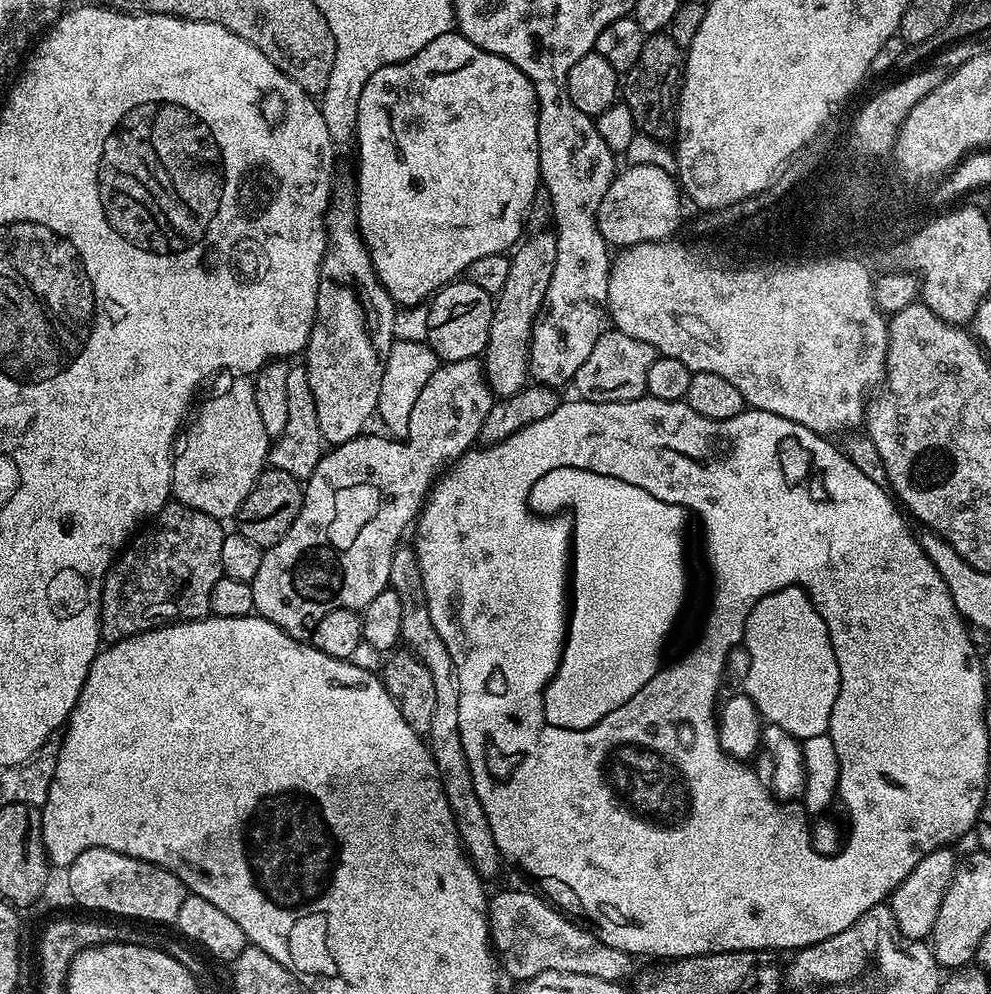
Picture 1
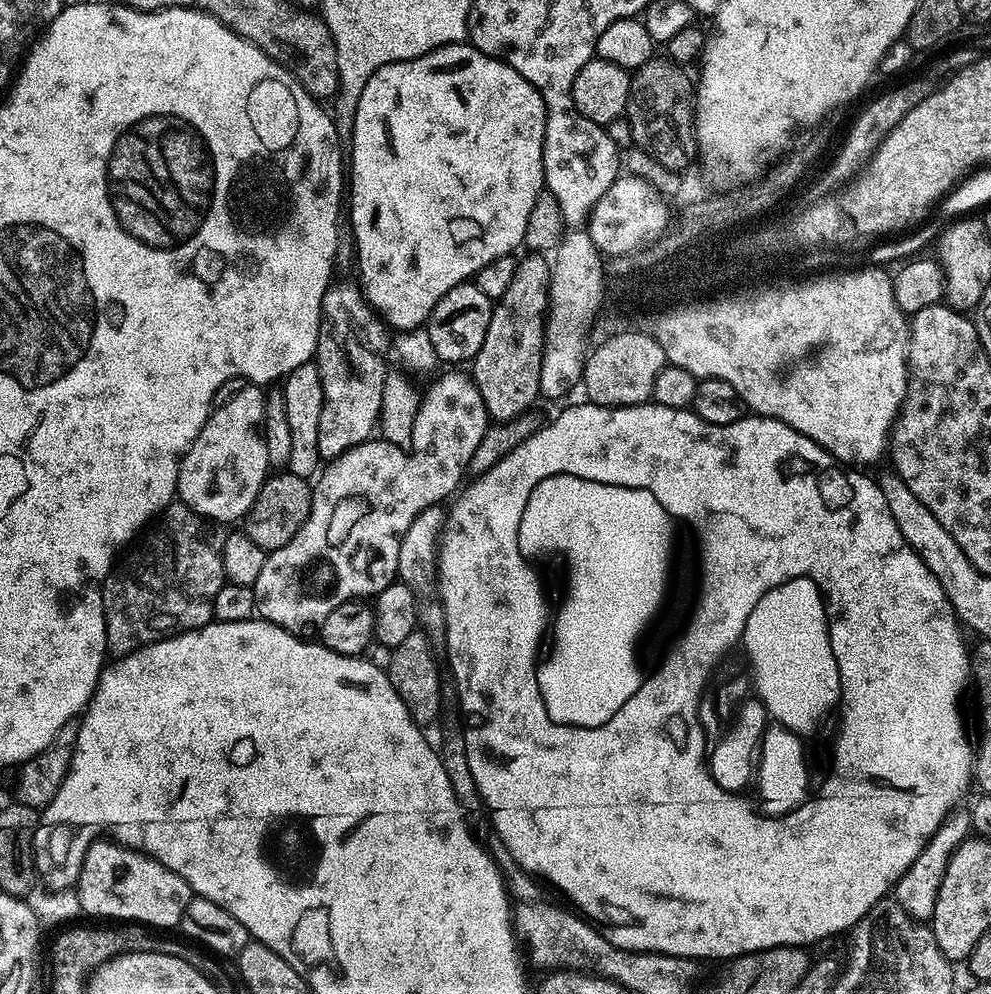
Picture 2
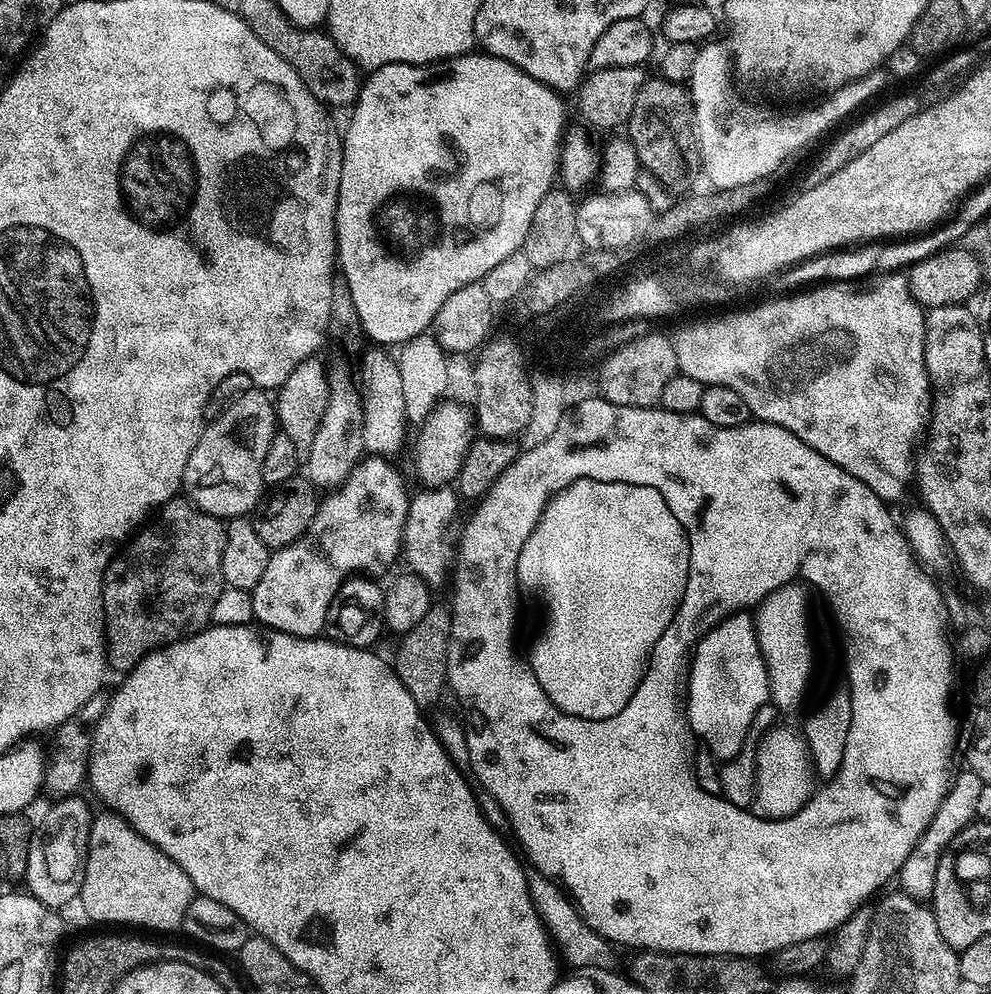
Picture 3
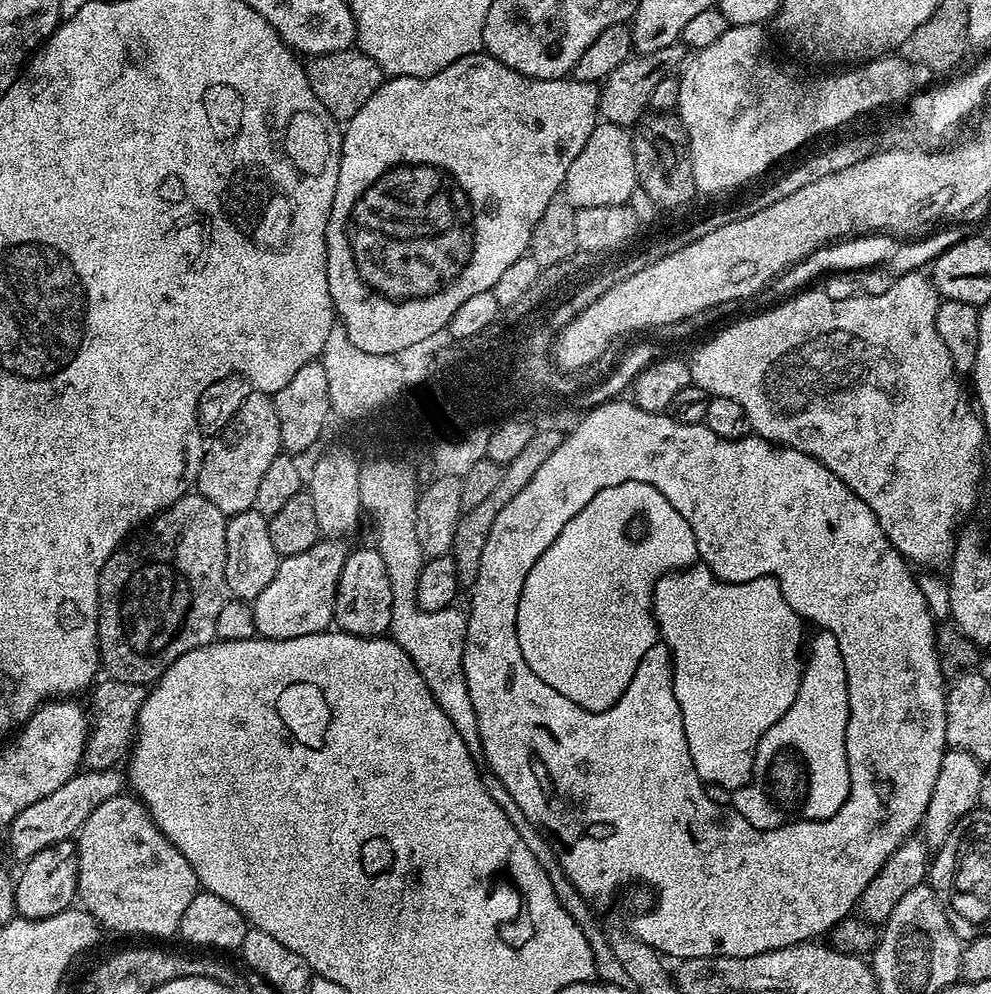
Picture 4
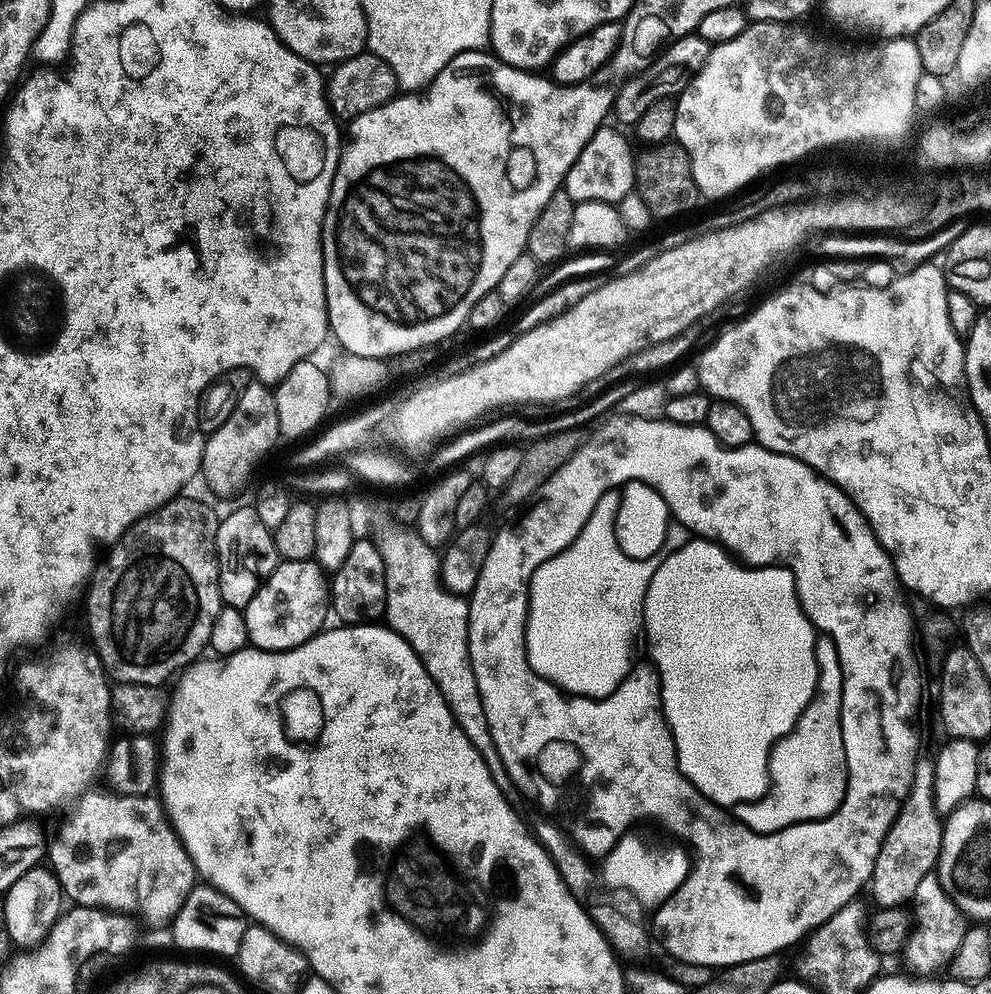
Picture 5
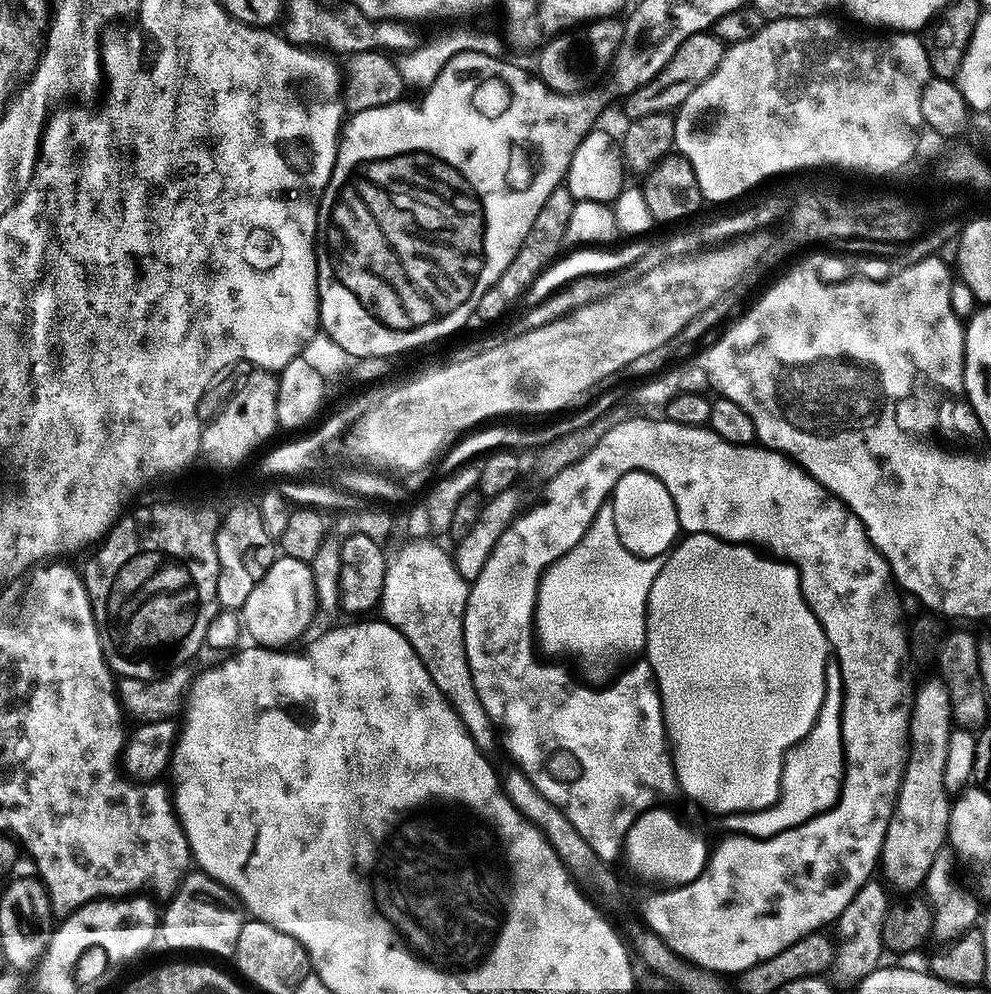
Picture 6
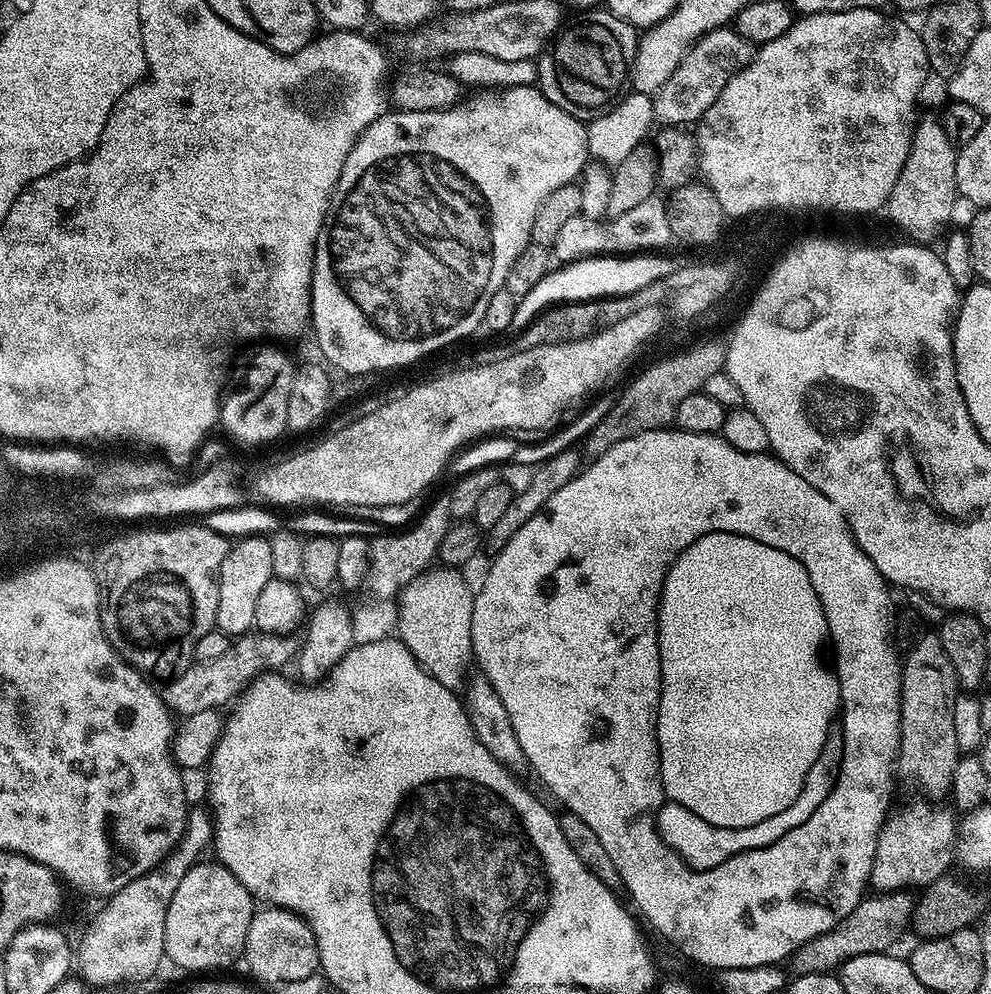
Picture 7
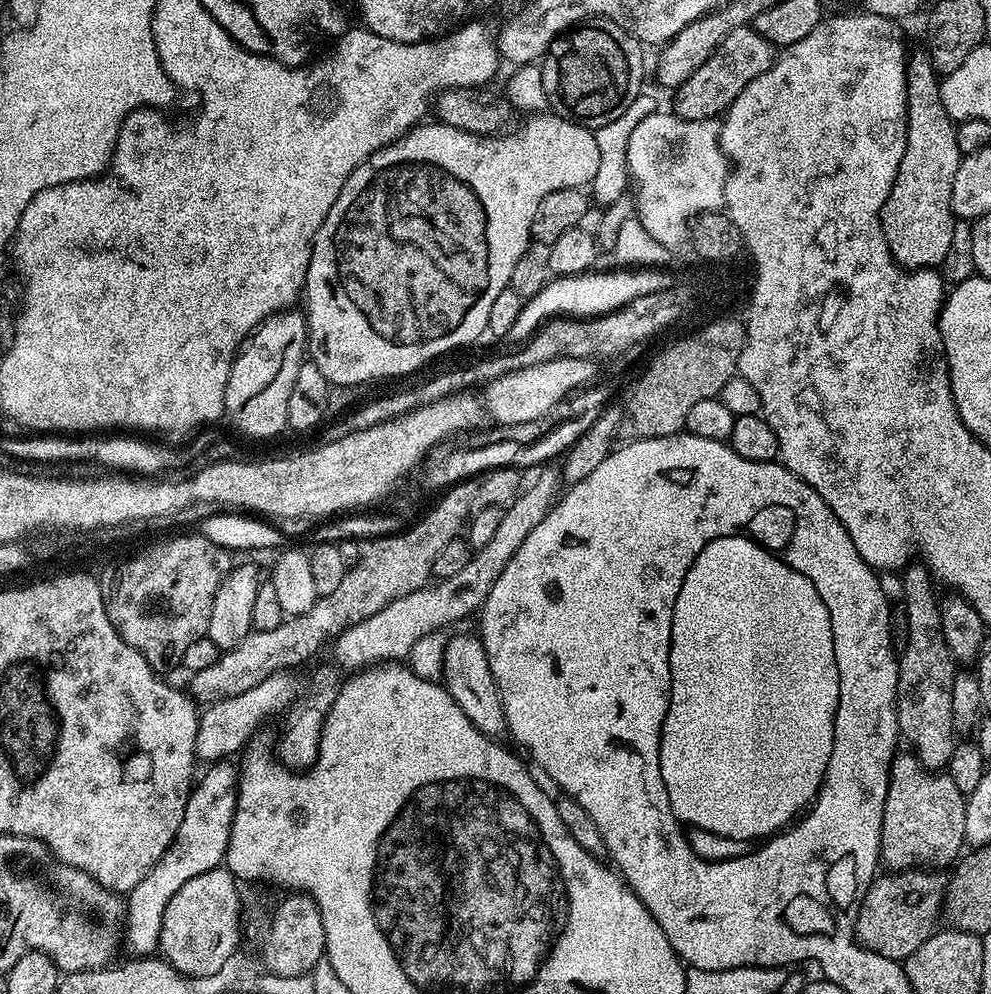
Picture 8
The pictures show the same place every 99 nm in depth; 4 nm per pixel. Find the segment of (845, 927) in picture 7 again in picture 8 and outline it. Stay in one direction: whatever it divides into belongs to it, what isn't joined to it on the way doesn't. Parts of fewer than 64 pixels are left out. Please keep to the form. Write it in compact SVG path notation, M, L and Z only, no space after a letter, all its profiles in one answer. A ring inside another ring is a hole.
M905 868L903 872L888 870L883 874L873 879L868 892L862 897L860 911L855 913L855 939L859 940L869 953L877 952L882 954L882 958L903 962L914 954L914 950L918 950L918 946L922 946L922 942L926 942L926 938L930 938L933 932L937 931L936 919L939 921L942 916L946 880L943 875L923 868Z

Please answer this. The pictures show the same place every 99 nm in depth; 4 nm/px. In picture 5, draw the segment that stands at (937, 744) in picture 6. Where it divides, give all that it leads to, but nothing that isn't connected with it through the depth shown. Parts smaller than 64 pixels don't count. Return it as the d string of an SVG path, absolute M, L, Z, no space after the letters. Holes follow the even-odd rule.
M917 759L912 789L894 818L874 862L870 892L872 888L872 896L877 900L875 903L881 908L899 908L907 905L918 890L918 882L933 875L936 865L940 863L944 826L942 817L934 806L933 761L924 759Z

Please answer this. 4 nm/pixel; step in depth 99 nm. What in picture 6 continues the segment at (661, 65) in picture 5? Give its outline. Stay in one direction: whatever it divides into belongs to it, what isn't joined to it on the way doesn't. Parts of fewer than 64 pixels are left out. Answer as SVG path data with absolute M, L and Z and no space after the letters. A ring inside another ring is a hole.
M711 31L699 32L686 38L686 42L682 42L674 58L666 62L666 66L654 79L627 93L628 102L624 102L622 107L630 121L646 118L648 114L675 113L676 109L682 106L682 102L690 98L690 94L694 94L694 90L698 90L698 86L702 86L702 82L706 82L718 70L725 49L724 41L718 39Z

